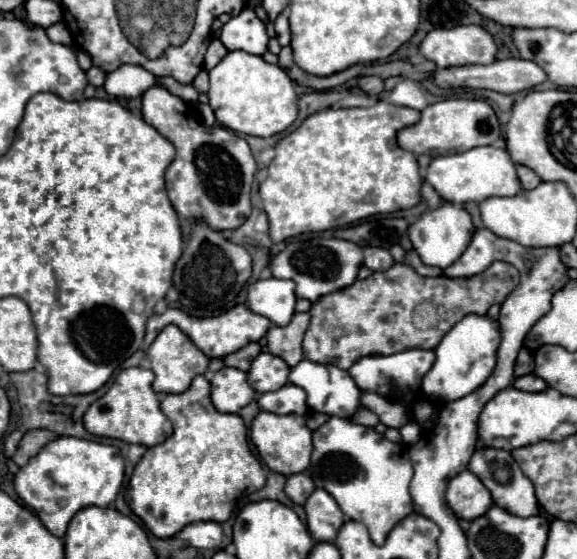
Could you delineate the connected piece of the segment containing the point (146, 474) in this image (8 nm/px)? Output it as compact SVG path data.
M195 376L195 380L185 392L163 396L161 410L171 420L173 434L165 442L147 448L147 452L135 466L133 476L129 480L125 500L131 506L133 514L137 514L147 526L147 530L157 538L171 538L187 524L199 522L199 520L225 522L231 516L237 498L263 488L267 480L267 474L261 462L249 450L247 428L241 416L217 412L211 404L209 390L211 386L205 380L205 376Z

